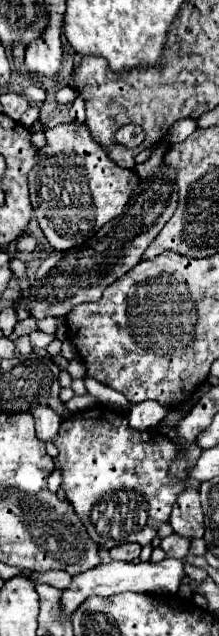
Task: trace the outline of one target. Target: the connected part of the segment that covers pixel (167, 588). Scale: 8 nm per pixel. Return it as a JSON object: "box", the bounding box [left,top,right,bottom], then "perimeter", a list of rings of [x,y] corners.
{"box":[62,558,184,616],"perimeter":[[[166,558],[158,564],[152,564],[152,562],[108,562],[108,564],[100,564],[98,568],[94,570],[86,570],[78,576],[72,578],[70,586],[62,592],[62,608],[64,608],[64,614],[70,616],[86,598],[90,596],[114,596],[114,594],[120,594],[120,592],[138,592],[138,594],[150,594],[150,592],[156,592],[156,594],[166,594],[166,592],[176,592],[180,582],[184,578],[184,562],[182,560],[176,560],[176,558]]]}

